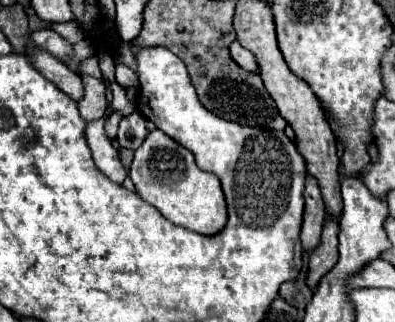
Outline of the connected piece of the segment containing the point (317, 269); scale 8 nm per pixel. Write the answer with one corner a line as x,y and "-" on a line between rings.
333,218
325,220
323,226
323,236
321,236
321,246
311,252
309,258
309,272
307,272
307,286
311,290
317,288
319,280
335,266
339,252
337,252
337,232
339,224

